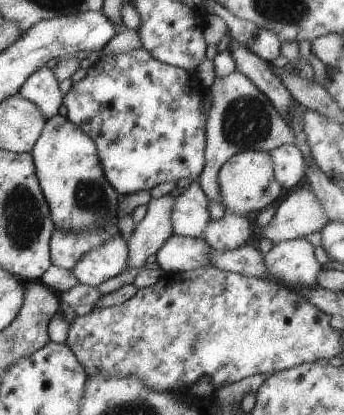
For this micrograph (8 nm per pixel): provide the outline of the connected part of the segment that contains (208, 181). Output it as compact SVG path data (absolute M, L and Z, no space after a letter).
M235 70L215 79L209 90L211 107L204 127L204 164L196 181L208 201L221 204L216 175L226 159L241 150L269 153L280 145L293 144L295 136L280 118L270 99L245 74Z

